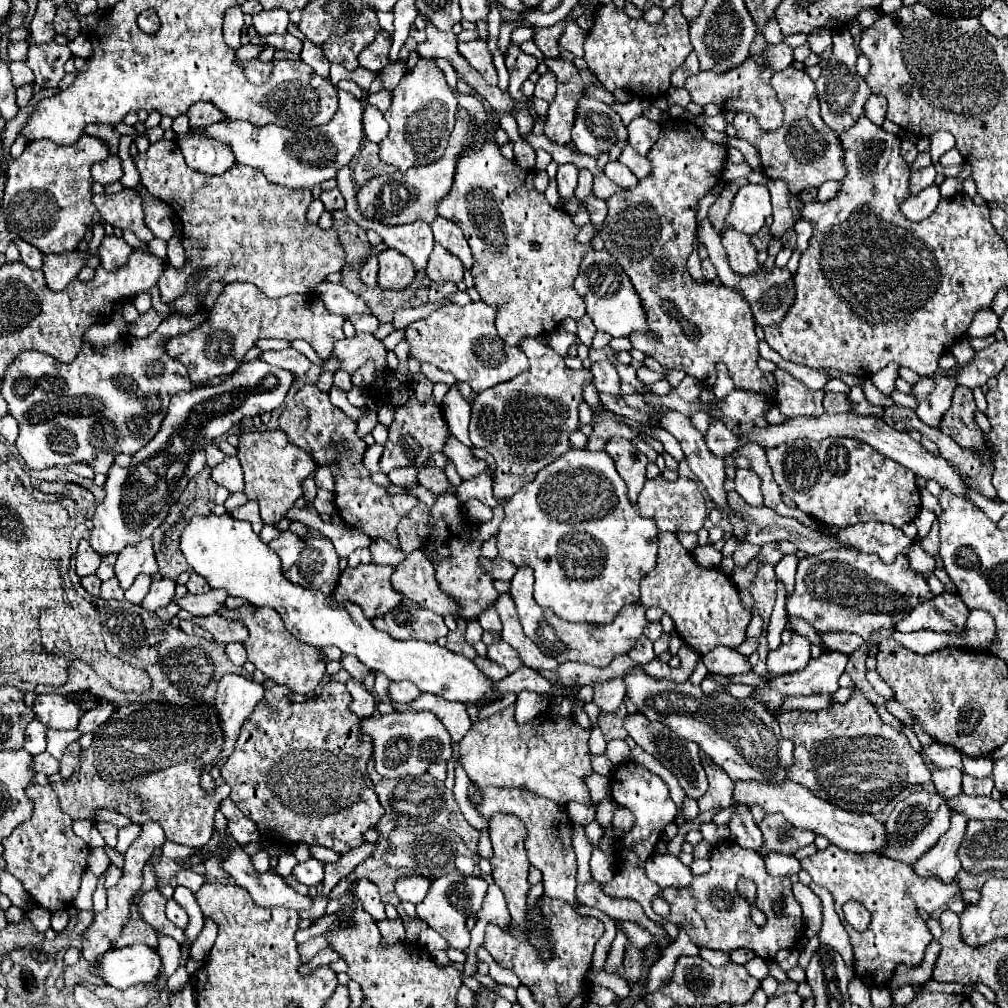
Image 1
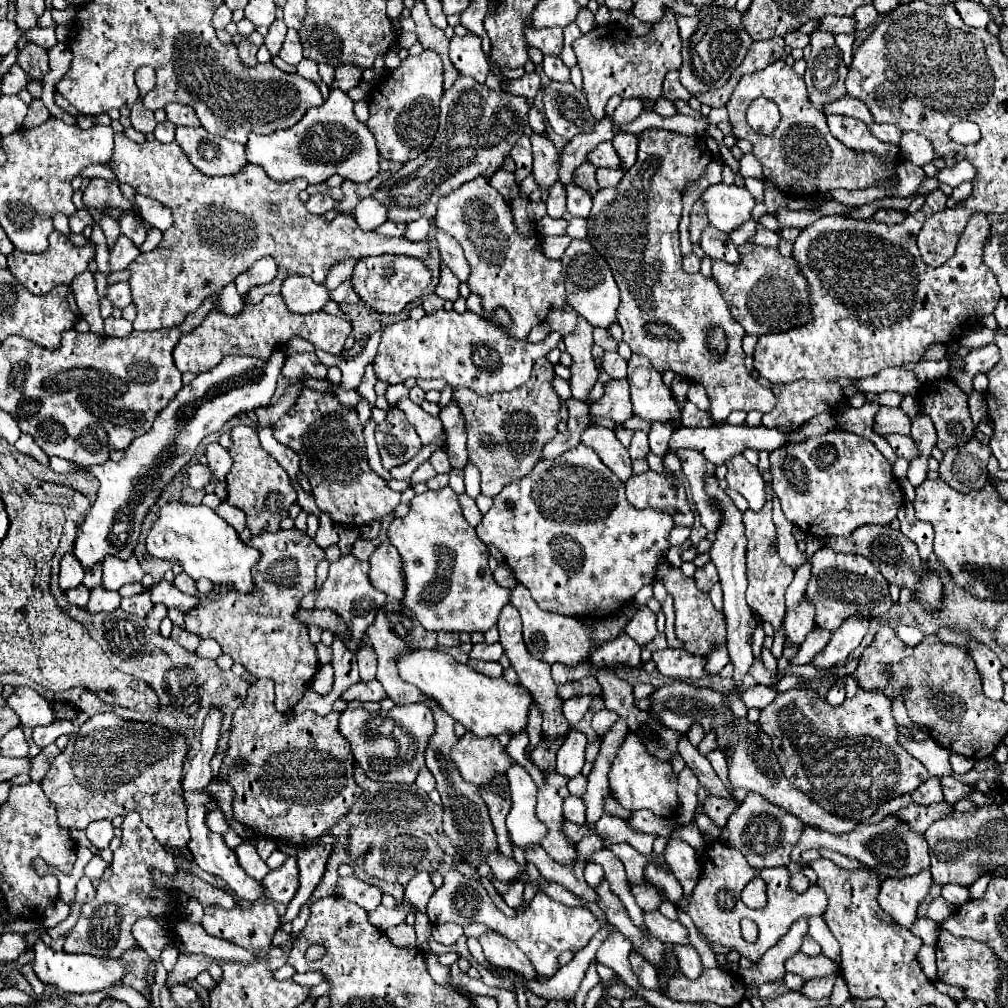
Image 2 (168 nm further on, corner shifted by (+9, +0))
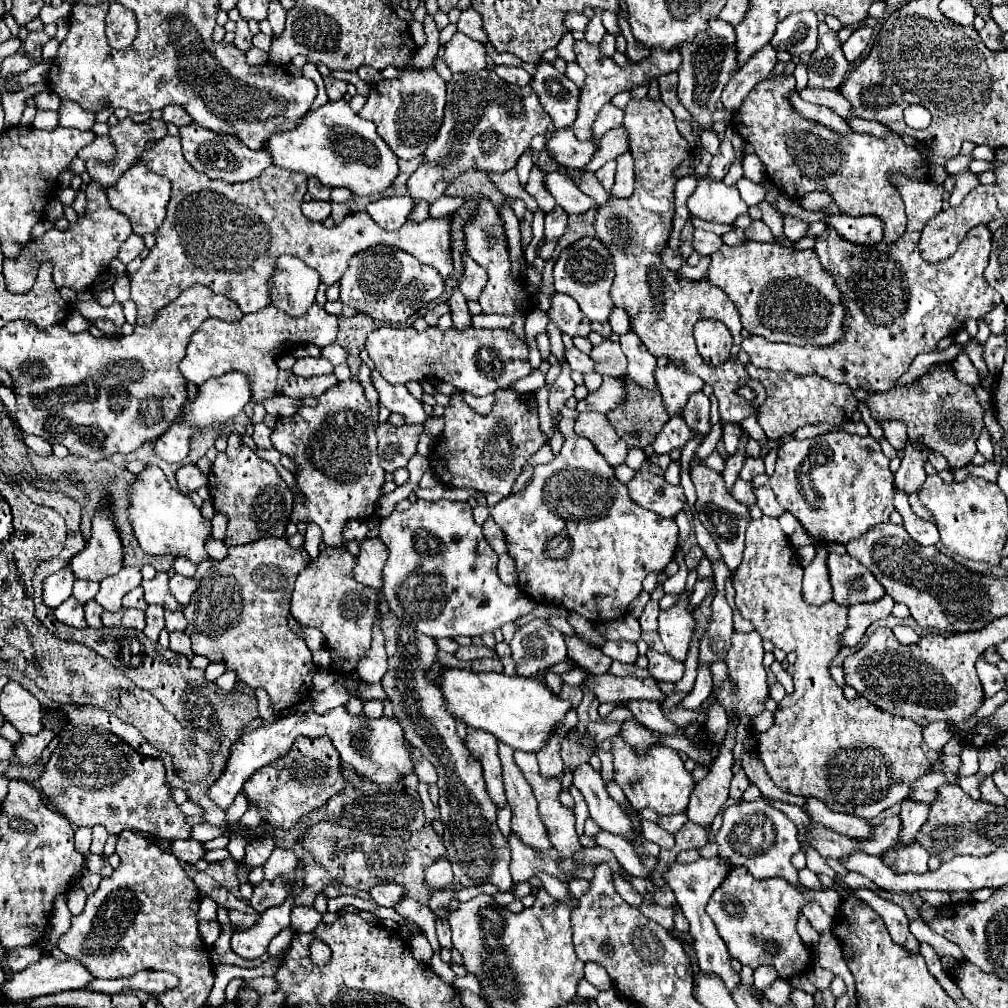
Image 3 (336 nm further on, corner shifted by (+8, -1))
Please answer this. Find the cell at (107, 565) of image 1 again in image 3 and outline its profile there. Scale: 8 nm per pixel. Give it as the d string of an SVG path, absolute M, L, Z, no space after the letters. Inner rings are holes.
M77 581L73 585L73 597L79 603L87 603L97 595L97 591L99 591L99 583L93 583L93 581Z

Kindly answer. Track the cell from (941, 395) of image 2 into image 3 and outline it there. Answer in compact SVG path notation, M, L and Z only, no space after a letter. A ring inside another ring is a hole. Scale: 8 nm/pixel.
M941 363L937 369L925 373L915 383L883 393L873 393L867 399L867 407L871 409L871 417L877 421L903 421L911 439L923 437L923 443L931 451L941 453L953 469L965 467L977 453L975 441L983 429L983 407L979 405L973 387L961 383L949 363Z

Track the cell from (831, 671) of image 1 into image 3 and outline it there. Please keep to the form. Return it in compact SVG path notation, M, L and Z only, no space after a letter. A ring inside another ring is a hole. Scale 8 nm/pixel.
M885 595L883 599L879 599L875 603L851 605L849 615L847 615L847 629L839 635L841 647L855 647L861 641L865 629L871 623L885 619L893 611L893 605L895 605L895 601L891 599L891 595Z

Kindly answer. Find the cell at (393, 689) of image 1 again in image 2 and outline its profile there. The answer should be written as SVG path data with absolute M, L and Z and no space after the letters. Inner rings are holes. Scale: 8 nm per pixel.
M372 680L368 684L364 682L356 682L354 686L350 686L346 692L342 692L340 696L346 702L358 700L358 702L380 702L382 698L386 698L386 692L382 690L382 684L378 680Z

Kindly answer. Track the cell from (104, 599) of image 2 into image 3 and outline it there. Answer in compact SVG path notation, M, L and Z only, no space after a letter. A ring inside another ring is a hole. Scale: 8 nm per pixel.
M95 599L87 601L85 603L85 619L87 619L87 625L89 627L101 627L101 613L103 613L103 607L99 607L99 603L95 603Z

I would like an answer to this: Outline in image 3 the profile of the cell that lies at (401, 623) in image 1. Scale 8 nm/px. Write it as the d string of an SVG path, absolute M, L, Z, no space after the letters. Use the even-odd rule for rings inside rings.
M385 613L381 617L381 631L385 635L385 649L389 657L389 669L381 679L387 697L393 703L395 715L399 717L405 737L423 753L427 761L433 763L437 771L439 787L439 811L445 825L443 845L447 849L447 859L453 865L455 879L461 887L493 883L499 891L511 889L511 849L503 839L495 815L497 807L489 799L483 783L483 771L477 761L471 761L465 743L455 733L455 719L445 713L445 703L441 691L425 679L427 669L437 659L435 639L415 631L411 623L405 623L397 615Z

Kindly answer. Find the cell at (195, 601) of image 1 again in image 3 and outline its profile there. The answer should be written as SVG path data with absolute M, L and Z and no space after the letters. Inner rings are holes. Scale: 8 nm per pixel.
M157 573L155 579L151 581L143 581L141 583L143 591L145 591L145 601L151 605L161 605L163 609L169 611L183 611L183 605L179 601L175 601L175 597L171 595L169 587L167 587L167 573Z

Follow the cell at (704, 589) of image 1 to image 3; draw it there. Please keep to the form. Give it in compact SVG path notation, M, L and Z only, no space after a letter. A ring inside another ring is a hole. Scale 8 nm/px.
M683 593L671 609L661 611L661 615L659 615L661 641L667 649L667 653L677 661L687 659L689 645L691 645L691 639L693 639L695 627L697 627L695 609L689 609L689 601L691 601L691 595Z

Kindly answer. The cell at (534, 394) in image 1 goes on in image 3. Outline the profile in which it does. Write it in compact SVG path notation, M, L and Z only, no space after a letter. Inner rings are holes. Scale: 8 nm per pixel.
M499 389L493 393L495 403L489 415L475 413L461 397L451 393L451 401L445 407L445 441L433 449L429 461L443 483L453 487L477 489L483 493L499 493L501 497L511 495L515 479L521 475L523 465L541 445L547 443L545 433L539 425L537 409L529 405L529 397L513 389Z

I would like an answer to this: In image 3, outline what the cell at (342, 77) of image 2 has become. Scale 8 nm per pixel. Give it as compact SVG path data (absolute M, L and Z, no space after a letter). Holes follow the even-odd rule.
M329 75L329 77L325 77L325 89L327 89L329 101L337 101L347 93L347 83Z

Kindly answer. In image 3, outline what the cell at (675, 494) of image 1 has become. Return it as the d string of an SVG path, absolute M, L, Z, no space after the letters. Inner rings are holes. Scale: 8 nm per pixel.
M639 471L629 483L629 495L639 507L647 507L663 517L675 517L683 511L685 495L681 485L667 483L661 475L651 471Z

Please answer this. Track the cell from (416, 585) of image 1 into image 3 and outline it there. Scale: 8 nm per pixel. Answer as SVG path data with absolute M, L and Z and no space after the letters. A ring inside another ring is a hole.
M379 537L365 539L355 565L355 579L377 591L383 589L383 567L387 563L387 547Z

